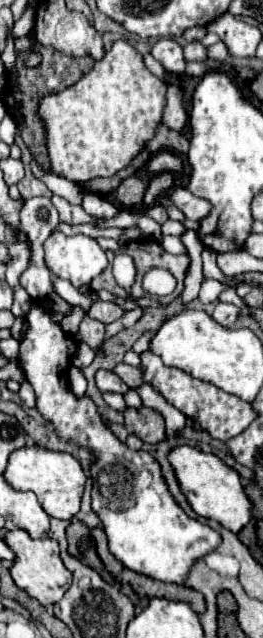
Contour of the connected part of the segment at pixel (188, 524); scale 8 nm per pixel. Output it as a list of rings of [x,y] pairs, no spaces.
[[[33,303],[31,311],[27,313],[27,323],[29,331],[21,341],[21,355],[19,355],[19,365],[23,367],[27,381],[31,383],[35,395],[37,395],[37,411],[43,415],[43,419],[51,421],[55,427],[57,437],[67,439],[79,447],[91,449],[95,461],[91,463],[91,479],[93,479],[93,511],[99,515],[103,521],[103,529],[109,539],[109,549],[111,553],[131,571],[147,575],[151,579],[159,579],[165,583],[177,583],[183,585],[191,567],[211,551],[215,551],[221,543],[221,535],[213,531],[209,525],[199,523],[197,519],[191,519],[179,503],[173,499],[169,493],[169,487],[163,479],[161,465],[147,453],[147,451],[133,451],[125,443],[121,443],[107,425],[103,425],[101,415],[95,407],[95,403],[89,397],[77,399],[73,391],[69,389],[67,373],[63,369],[69,369],[71,365],[71,353],[77,351],[77,345],[69,335],[63,333],[59,325],[51,321],[51,315],[41,303]]]

